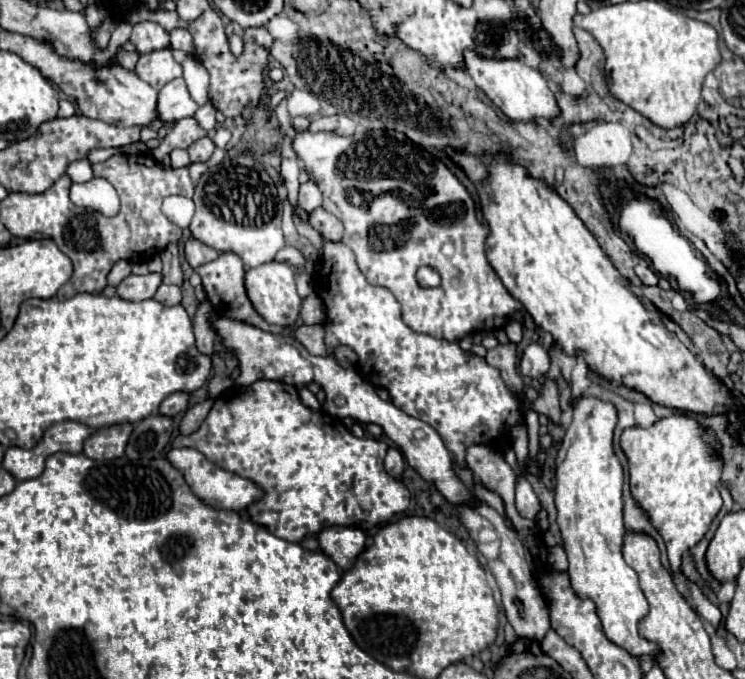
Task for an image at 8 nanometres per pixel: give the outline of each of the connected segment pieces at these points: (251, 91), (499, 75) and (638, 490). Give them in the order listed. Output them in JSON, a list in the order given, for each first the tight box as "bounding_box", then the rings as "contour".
[{"bounding_box":[127,8,273,118],"contour":[[[133,8],[127,14],[127,22],[131,18],[131,24],[137,24],[141,20],[153,20],[157,24],[161,24],[165,30],[173,30],[173,28],[187,28],[193,36],[193,46],[195,46],[195,58],[207,68],[209,76],[211,76],[211,84],[209,84],[209,98],[211,104],[223,112],[225,118],[235,118],[239,116],[245,106],[257,108],[261,102],[261,96],[265,94],[265,70],[269,64],[269,56],[271,46],[273,46],[273,36],[264,27],[248,28],[243,35],[244,47],[241,56],[233,56],[227,44],[227,36],[223,30],[223,22],[221,16],[213,10],[207,8],[195,22],[183,22],[177,18],[177,12],[153,12],[153,10],[145,10],[145,8]]]},{"bounding_box":[465,50,561,122],"contour":[[[465,50],[465,74],[469,74],[475,80],[477,88],[483,90],[487,98],[495,106],[499,106],[503,114],[507,114],[511,120],[519,120],[519,122],[533,122],[537,118],[553,120],[555,116],[561,114],[555,98],[555,90],[553,86],[549,86],[549,80],[539,70],[523,64],[521,58],[487,60],[473,50]]]},{"bounding_box":[621,414,721,574],"contour":[[[677,414],[657,420],[649,428],[627,428],[621,434],[621,448],[629,460],[631,496],[647,512],[659,530],[673,574],[681,572],[681,556],[695,546],[709,530],[721,510],[719,476],[721,458],[715,454],[719,444],[711,430],[703,430],[693,418]]]}]

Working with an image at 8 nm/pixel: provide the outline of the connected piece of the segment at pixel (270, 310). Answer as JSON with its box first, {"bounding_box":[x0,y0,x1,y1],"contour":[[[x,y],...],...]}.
{"bounding_box":[245,262,303,328],"contour":[[[267,262],[257,268],[249,268],[245,274],[245,286],[247,286],[247,296],[251,304],[255,306],[255,310],[265,322],[281,328],[291,328],[297,324],[303,298],[297,294],[295,274],[287,262]]]}

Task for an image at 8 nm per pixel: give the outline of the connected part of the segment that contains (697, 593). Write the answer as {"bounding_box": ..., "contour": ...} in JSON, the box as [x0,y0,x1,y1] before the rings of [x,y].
{"bounding_box":[687,582,721,626],"contour":[[[687,582],[687,584],[689,584],[689,592],[691,592],[693,600],[697,602],[697,608],[699,608],[699,612],[703,614],[703,618],[707,618],[713,626],[717,626],[719,620],[721,620],[721,612],[719,612],[719,608],[717,608],[715,604],[711,604],[695,584],[691,584],[691,582]]]}

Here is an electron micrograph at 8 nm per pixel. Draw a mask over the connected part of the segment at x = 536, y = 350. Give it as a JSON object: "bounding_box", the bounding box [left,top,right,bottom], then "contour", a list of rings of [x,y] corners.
{"bounding_box":[519,342,549,378],"contour":[[[537,342],[529,344],[523,350],[523,356],[521,356],[521,362],[519,362],[521,376],[541,378],[541,376],[547,374],[547,370],[549,370],[549,354],[545,352],[545,348],[539,346]]]}

